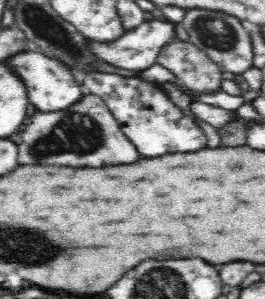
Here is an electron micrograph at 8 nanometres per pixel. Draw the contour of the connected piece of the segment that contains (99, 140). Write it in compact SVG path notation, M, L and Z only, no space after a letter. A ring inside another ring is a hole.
M88 92L80 102L64 110L56 112L37 110L27 119L24 130L18 134L17 146L20 166L52 164L52 166L72 166L72 168L80 168L80 166L100 168L110 164L132 164L132 162L138 162L140 158L140 152L123 134L120 123L114 115L109 114L105 102ZM46 154L52 154L50 160L46 158Z

